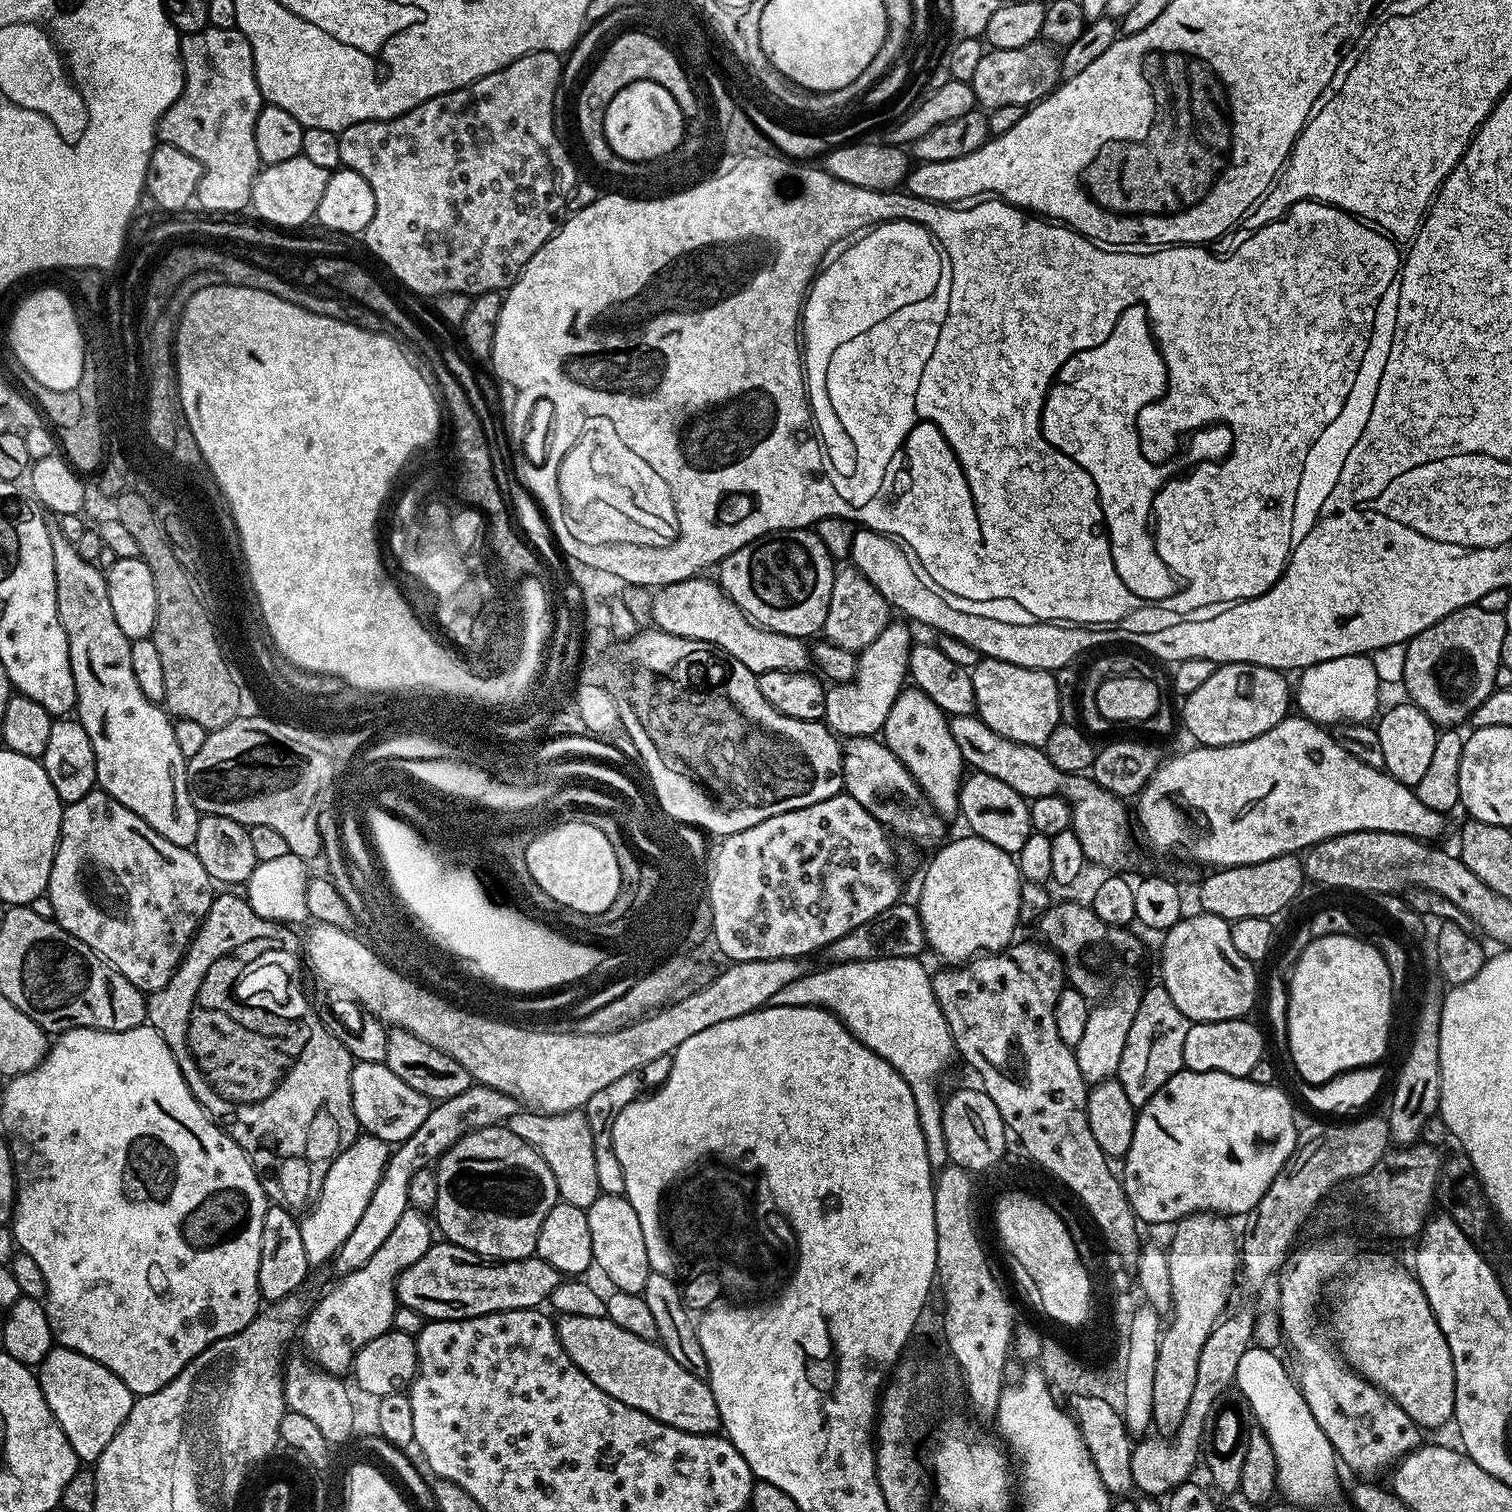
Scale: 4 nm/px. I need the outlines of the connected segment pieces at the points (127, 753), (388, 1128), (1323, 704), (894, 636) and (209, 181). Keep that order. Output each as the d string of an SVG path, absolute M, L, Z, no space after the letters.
M59 530L52 532L52 549L56 609L62 630L66 630L76 687L74 712L86 734L90 734L90 746L94 746L97 785L122 802L122 806L138 814L138 818L145 820L151 828L158 830L162 838L174 842L174 846L192 848L198 838L201 813L197 812L188 793L188 762L182 750L178 750L169 713L159 703L148 700L138 686L138 678L134 678L134 644L126 638L126 634L122 634L122 630L118 630L118 622L114 622L114 610L110 610L110 594L106 590L104 572L93 561L82 558L76 545L69 542Z
M356 1062L352 1066L352 1105L357 1125L367 1135L377 1136L390 1146L395 1146L401 1144L406 1138L410 1138L410 1134L414 1134L414 1130L418 1130L418 1126L422 1126L422 1122L426 1122L426 1114L430 1114L433 1101L418 1094L418 1090L414 1090L414 1086L406 1086L406 1082L402 1082L402 1078L398 1078L398 1074L394 1074L394 1070L390 1070L387 1063Z
M1367 655L1339 656L1333 660L1323 660L1303 669L1299 673L1300 681L1294 684L1294 704L1299 715L1321 726L1339 726L1341 724L1366 724L1377 715L1376 707L1380 704L1382 683L1375 673L1371 659Z
M888 623L859 653L855 680L847 684L833 683L825 691L823 723L827 724L837 737L876 736L883 733L884 723L890 714L890 706L894 706L909 679L908 659L911 656L914 639L911 630L907 628L909 625L904 624Z
M207 27L200 32L189 32L181 35L180 58L184 61L184 89L179 98L166 110L160 119L158 136L163 143L178 146L186 150L204 167L200 185L196 191L196 200L208 214L240 214L252 202L252 187L256 173L262 165L258 150L254 146L254 122L262 107L260 87L256 81L252 47L247 36L235 28Z

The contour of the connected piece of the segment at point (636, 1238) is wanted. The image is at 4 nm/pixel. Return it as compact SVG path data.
M602 1194L586 1211L595 1267L604 1271L605 1278L612 1283L615 1291L643 1293L650 1269L646 1258L646 1241L642 1238L642 1226L638 1226L638 1214L634 1214L634 1206L630 1206L624 1195Z

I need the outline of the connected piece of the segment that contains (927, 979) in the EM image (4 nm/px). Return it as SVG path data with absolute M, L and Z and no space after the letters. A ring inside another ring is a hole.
M917 957L910 958L878 958L870 962L846 962L845 964L829 963L829 968L820 968L817 972L805 971L798 982L790 982L778 994L774 994L771 1003L778 1006L818 1006L835 1016L845 1024L878 1058L890 1062L902 1078L906 1078L906 1086L910 1086L910 1094L914 1094L914 1102L918 1106L918 1122L922 1126L922 1138L926 1138L926 1158L930 1158L933 1169L939 1170L949 1163L946 1150L946 1130L942 1130L942 1095L936 1089L936 1083L944 1072L944 1067L957 1055L956 1044L948 1029L946 1018L934 998L932 976L920 965Z

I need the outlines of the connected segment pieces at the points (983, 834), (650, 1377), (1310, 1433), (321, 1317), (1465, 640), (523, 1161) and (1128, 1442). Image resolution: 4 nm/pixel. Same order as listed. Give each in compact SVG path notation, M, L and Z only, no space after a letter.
M973 771L961 783L959 804L961 817L964 816L973 835L983 838L998 846L1000 850L1015 856L1019 853L1026 839L1033 833L1030 822L1029 801L1018 794L1012 786L1001 782L993 775Z
M605 1315L598 1318L560 1316L555 1326L556 1336L570 1362L574 1362L598 1390L606 1390L610 1398L618 1398L618 1402L626 1402L626 1406L642 1410L642 1414L683 1432L711 1436L721 1431L718 1402L714 1402L707 1379L678 1366L657 1341L638 1338L638 1334L622 1330L622 1326L614 1326Z
M1253 1346L1248 1348L1238 1361L1234 1388L1244 1395L1244 1400L1252 1411L1252 1420L1265 1432L1270 1446L1273 1447L1277 1462L1276 1487L1279 1495L1297 1509L1324 1508L1327 1504L1334 1503L1340 1496L1340 1480L1336 1477L1338 1457L1334 1446L1330 1446L1330 1438L1322 1434L1322 1426L1314 1422L1314 1414L1310 1414L1310 1406L1306 1406L1306 1398L1300 1392L1299 1383L1294 1379L1293 1373L1284 1369L1283 1362L1270 1349Z
M409 1210L398 1218L398 1226L370 1262L353 1272L345 1272L340 1281L317 1302L311 1305L302 1324L303 1351L307 1353L317 1368L333 1374L344 1374L351 1369L352 1359L366 1342L382 1334L393 1331L392 1323L398 1307L396 1298L396 1279L403 1274L434 1243L434 1228L423 1211Z
M1484 606L1451 612L1407 641L1402 688L1408 691L1407 699L1417 704L1437 726L1460 726L1490 693L1497 691L1496 670L1501 667L1505 620L1499 611L1480 607Z
M507 1126L474 1130L470 1134L463 1136L458 1142L454 1142L454 1146L450 1146L450 1150L443 1152L434 1165L434 1171L438 1178L438 1198L434 1209L434 1215L436 1215L436 1220L434 1216L434 1224L438 1229L439 1235L441 1232L444 1235L441 1237L447 1243L457 1244L474 1254L490 1260L525 1260L525 1258L535 1253L538 1230L542 1230L542 1222L546 1222L546 1214L550 1214L550 1210L558 1202L558 1197L554 1174L550 1174L550 1166L546 1166L546 1162L542 1162L542 1158L538 1153L526 1142L522 1142L522 1138L518 1138L518 1134L514 1134Z
M1093 1394L1075 1395L1070 1400L1070 1415L1075 1420L1082 1434L1082 1442L1094 1460L1094 1470L1098 1470L1098 1478L1106 1486L1109 1494L1128 1494L1133 1491L1132 1475L1130 1474L1130 1458L1134 1447L1133 1437L1124 1425L1121 1409L1111 1404L1111 1399Z

